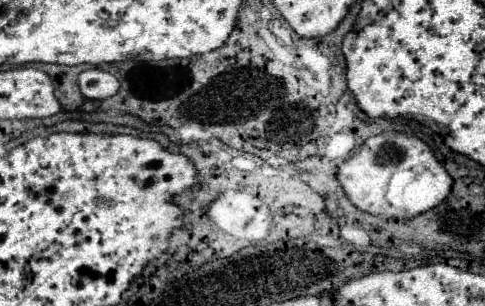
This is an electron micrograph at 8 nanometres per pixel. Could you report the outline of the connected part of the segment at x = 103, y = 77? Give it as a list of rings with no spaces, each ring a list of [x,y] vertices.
[[[104,69],[84,71],[84,73],[80,73],[80,90],[86,99],[104,101],[118,91],[116,77]]]

